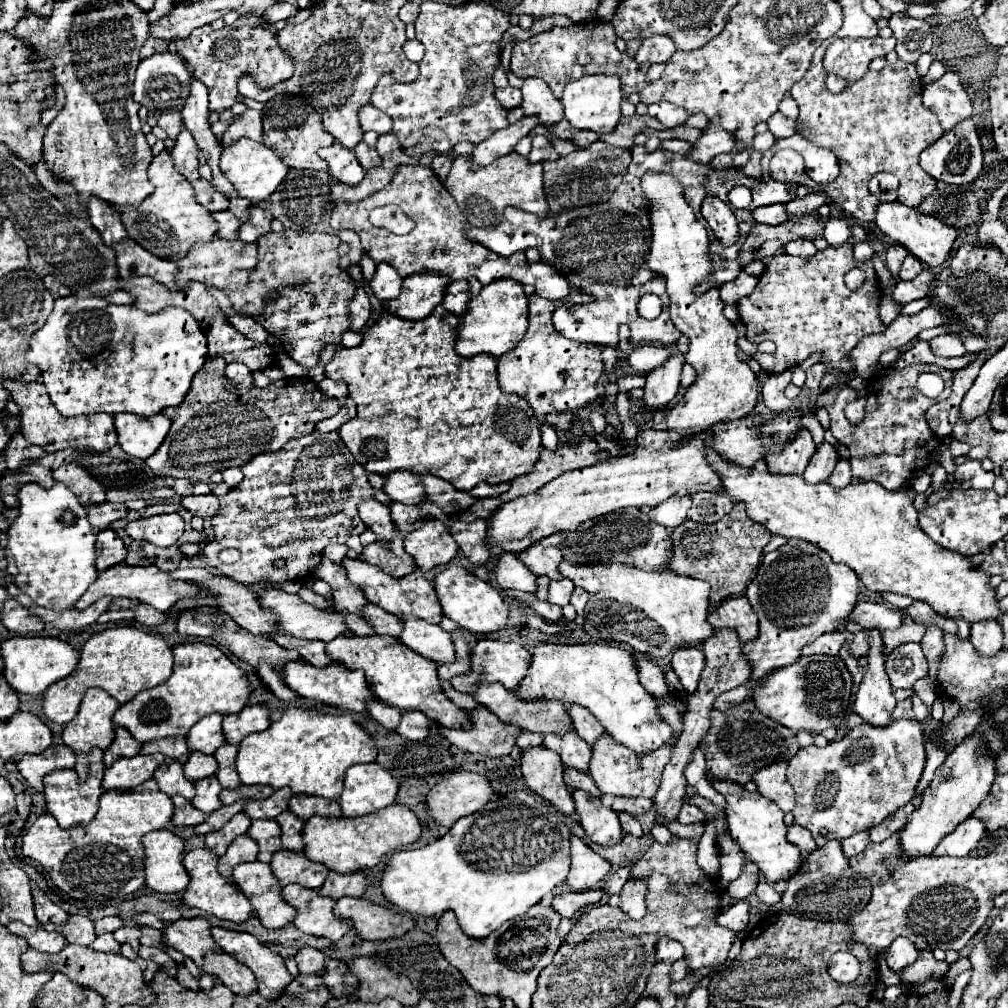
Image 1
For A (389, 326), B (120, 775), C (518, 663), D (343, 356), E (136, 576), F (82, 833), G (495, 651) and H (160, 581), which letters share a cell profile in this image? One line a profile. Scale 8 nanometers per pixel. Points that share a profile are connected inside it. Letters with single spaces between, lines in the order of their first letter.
A D
B
C G
E H
F

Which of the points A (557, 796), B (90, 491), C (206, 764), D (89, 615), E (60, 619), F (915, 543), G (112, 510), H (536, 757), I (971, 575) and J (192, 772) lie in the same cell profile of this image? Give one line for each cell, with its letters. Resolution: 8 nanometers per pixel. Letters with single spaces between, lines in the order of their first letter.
A H
B
C J
D E
F I
G

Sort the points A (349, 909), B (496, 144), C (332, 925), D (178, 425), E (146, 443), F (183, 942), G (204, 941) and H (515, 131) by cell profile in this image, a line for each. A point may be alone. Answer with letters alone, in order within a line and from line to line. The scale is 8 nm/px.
A
B H
C
D
E
F G

